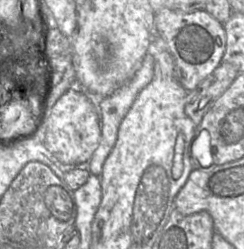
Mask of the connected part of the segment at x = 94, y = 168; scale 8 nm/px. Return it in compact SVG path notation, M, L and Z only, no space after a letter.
M149 52L145 55L141 68L134 77L117 89L112 95L104 97L100 104L101 139L99 146L89 160L89 172L100 176L103 165L113 149L120 124L138 94L154 78L154 57Z

